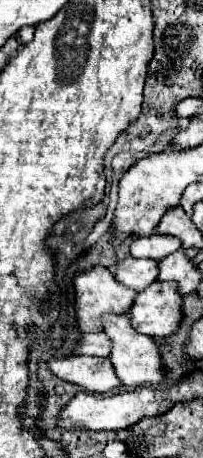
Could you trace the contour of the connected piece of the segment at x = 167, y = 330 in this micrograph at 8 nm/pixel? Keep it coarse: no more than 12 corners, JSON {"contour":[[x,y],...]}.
{"contour":[[154,282],[128,308],[132,328],[170,336],[180,324],[176,282]]}

